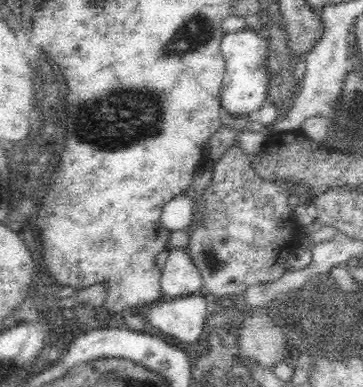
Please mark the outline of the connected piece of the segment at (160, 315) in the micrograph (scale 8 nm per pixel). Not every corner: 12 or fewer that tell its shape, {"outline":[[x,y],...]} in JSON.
{"outline":[[204,296],[161,298],[140,308],[150,331],[196,343]]}

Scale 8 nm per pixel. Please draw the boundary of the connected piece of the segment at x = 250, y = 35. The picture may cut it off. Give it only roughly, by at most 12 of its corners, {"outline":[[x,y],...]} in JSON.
{"outline":[[225,33],[220,108],[255,116],[268,95],[268,39]]}

